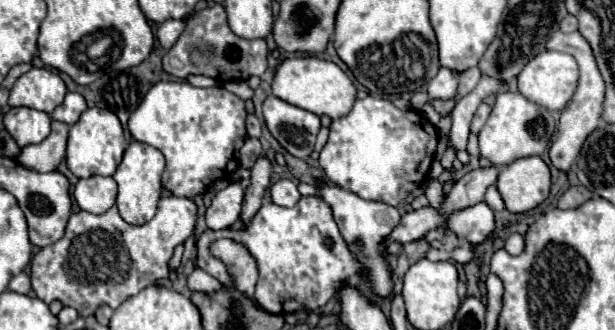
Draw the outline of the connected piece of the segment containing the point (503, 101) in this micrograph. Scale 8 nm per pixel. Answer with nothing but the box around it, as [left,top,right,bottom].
[478,92,554,166]

